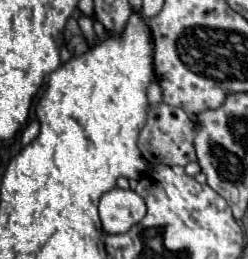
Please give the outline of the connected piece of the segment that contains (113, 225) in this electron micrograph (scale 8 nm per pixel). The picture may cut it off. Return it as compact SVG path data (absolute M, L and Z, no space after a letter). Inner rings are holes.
M110 189L100 199L100 221L104 233L124 233L146 215L146 203L132 189Z

